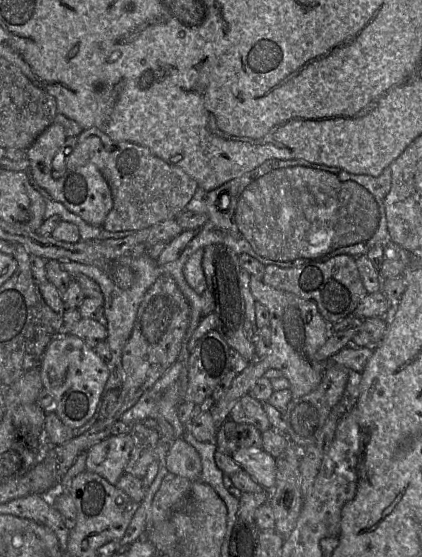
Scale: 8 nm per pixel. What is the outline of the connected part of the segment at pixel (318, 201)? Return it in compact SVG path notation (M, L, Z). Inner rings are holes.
M271 159L241 177L210 191L198 187L185 210L205 214L208 219L176 260L161 265L162 275L168 275L174 280L190 306L190 320L183 344L188 344L203 317L204 298L188 285L183 275L183 267L194 252L211 244L223 244L238 255L246 253L257 260L262 256L273 261L291 262L289 267L323 261L340 254L353 257L366 255L372 247L382 245L389 239L384 199L390 185L389 166L379 176L372 177L351 174L336 167L315 164L303 159Z

